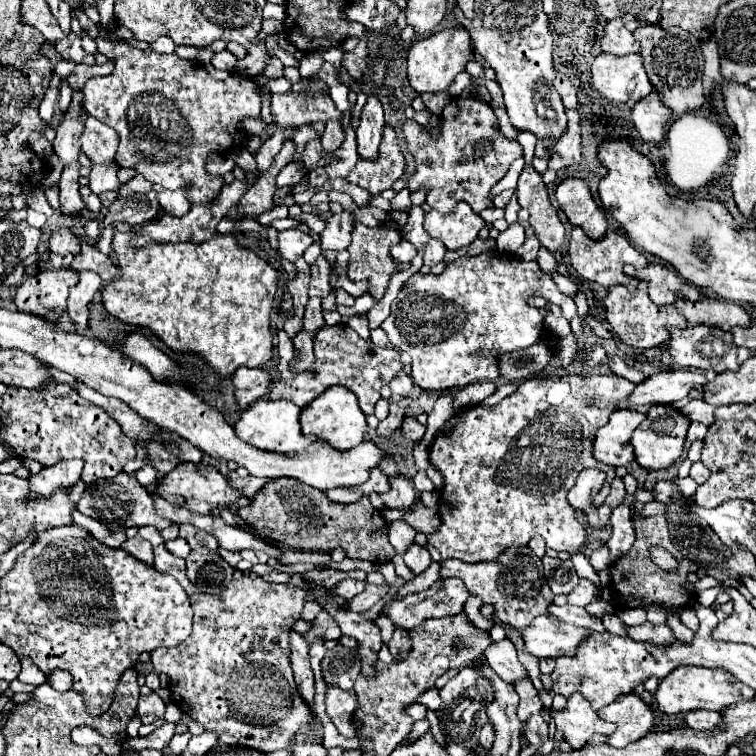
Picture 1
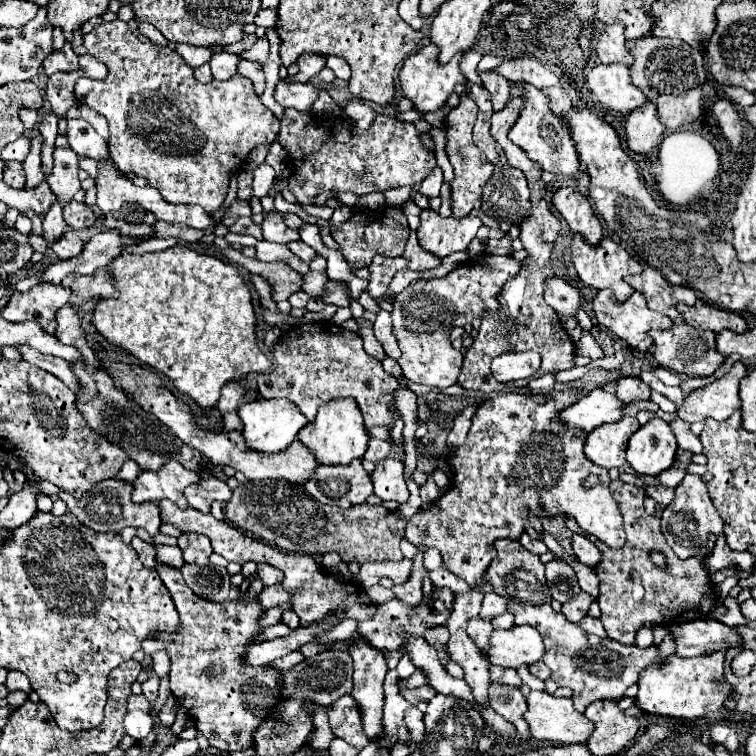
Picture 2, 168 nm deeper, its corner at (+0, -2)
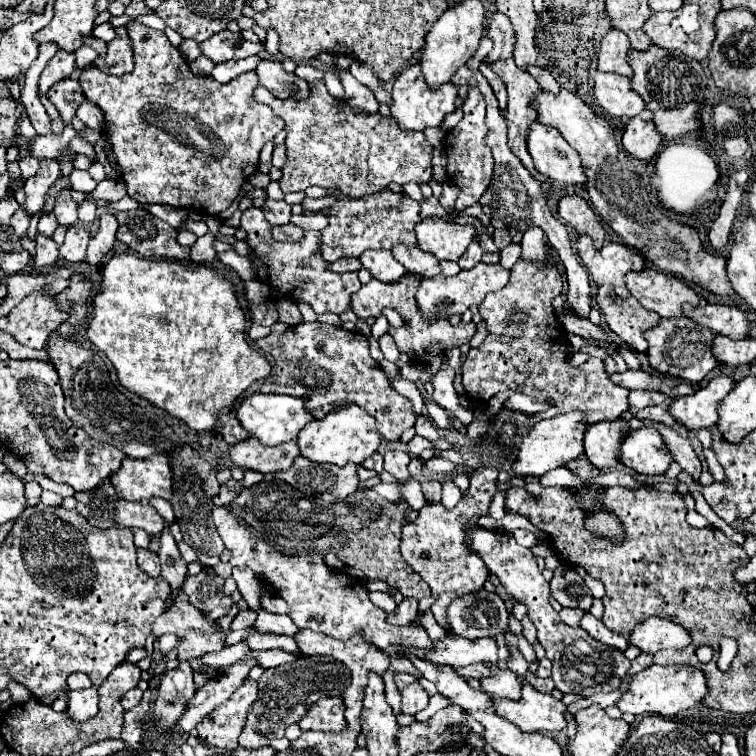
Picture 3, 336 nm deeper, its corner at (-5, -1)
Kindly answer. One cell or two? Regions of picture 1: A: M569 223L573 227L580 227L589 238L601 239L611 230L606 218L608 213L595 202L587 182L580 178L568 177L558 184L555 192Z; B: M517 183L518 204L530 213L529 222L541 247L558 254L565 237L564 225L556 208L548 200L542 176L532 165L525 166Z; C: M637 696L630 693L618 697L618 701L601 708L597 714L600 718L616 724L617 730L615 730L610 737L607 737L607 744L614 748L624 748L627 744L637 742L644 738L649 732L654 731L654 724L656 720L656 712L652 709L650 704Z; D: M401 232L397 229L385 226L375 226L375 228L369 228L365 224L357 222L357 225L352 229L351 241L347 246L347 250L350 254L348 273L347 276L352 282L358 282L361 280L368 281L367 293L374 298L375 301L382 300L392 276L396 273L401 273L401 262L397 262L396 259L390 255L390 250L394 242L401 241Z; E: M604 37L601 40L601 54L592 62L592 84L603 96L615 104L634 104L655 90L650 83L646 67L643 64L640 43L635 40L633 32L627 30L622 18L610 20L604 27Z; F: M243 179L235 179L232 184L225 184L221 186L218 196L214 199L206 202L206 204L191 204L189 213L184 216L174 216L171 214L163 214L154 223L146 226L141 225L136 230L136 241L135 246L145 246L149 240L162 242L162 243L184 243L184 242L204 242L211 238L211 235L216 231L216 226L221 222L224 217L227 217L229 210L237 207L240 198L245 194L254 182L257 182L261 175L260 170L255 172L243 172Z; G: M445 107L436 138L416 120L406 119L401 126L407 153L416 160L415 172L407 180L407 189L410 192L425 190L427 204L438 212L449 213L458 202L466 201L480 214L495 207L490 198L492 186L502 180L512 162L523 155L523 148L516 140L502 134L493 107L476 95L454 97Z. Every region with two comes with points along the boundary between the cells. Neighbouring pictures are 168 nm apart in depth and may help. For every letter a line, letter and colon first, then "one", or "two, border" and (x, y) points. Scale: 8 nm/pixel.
A: one
B: one
C: one
D: one
E: two, border (602, 52), (618, 55), (630, 52), (638, 53)
F: one
G: one

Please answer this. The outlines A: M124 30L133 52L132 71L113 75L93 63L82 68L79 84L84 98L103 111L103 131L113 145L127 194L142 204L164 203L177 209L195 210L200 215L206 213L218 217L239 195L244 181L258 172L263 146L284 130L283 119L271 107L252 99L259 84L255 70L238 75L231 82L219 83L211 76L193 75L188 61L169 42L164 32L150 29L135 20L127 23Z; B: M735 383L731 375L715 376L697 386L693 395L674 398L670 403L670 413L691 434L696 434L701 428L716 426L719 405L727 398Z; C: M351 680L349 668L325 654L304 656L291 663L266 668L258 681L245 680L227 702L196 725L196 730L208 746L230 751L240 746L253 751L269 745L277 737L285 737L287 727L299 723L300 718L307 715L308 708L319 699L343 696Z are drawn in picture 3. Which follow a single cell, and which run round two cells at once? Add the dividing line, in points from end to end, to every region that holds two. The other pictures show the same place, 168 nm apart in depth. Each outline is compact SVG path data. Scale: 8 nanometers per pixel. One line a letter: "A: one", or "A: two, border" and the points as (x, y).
A: one
B: one
C: two, border (256, 681), (257, 695), (249, 707), (246, 720), (238, 735), (237, 742), (239, 745)

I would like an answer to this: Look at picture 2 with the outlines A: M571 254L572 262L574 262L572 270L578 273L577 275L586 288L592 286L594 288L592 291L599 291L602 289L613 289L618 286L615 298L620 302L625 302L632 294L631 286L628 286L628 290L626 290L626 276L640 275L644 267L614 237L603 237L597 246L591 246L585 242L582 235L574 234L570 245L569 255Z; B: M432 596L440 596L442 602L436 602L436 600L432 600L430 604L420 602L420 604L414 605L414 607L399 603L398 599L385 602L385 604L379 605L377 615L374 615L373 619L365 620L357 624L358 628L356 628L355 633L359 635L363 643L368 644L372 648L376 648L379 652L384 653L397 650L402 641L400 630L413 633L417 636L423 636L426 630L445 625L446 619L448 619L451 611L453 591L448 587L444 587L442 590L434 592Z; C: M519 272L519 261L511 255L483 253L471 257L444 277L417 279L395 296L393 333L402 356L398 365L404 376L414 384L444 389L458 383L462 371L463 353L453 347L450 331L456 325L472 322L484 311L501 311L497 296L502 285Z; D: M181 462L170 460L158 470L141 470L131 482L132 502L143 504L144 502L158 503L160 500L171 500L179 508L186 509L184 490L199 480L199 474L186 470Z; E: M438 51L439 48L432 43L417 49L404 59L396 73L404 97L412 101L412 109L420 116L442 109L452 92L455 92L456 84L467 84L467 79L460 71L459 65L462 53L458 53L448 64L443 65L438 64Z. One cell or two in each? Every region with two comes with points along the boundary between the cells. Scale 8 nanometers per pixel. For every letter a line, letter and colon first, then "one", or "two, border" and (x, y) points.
A: one
B: one
C: one
D: one
E: one

